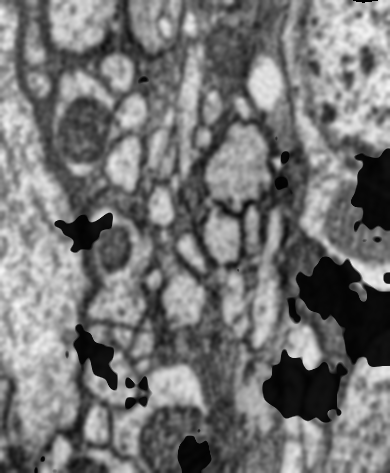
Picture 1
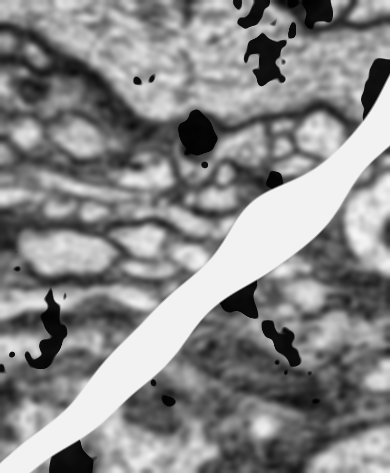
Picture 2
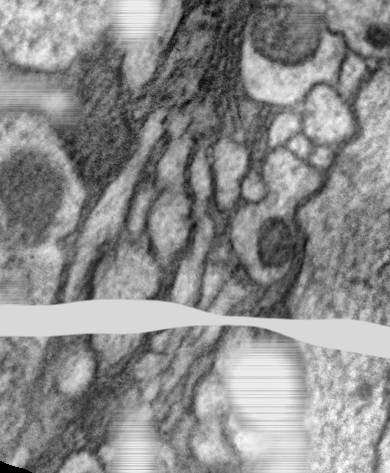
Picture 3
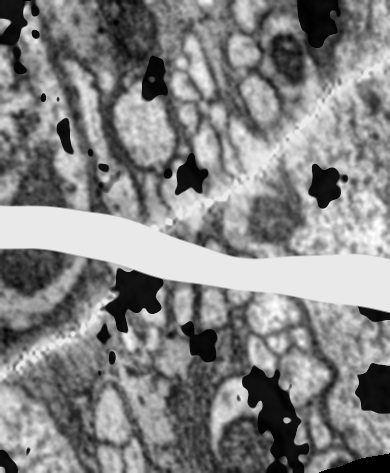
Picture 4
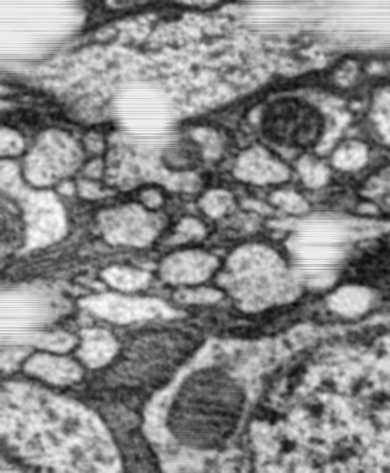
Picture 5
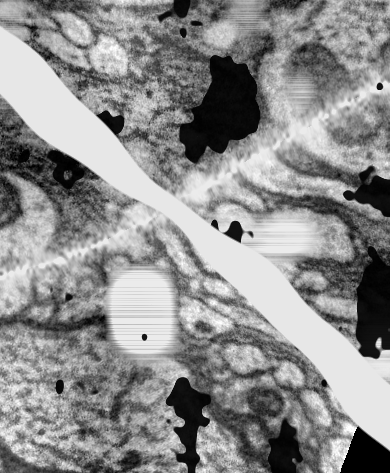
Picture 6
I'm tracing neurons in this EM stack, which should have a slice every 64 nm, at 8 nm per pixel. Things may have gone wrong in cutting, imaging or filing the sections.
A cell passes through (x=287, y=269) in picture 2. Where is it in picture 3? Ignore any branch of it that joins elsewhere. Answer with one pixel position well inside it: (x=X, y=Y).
(x=200, y=180)

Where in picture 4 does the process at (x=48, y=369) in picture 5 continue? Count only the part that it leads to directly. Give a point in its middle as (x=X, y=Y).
(x=109, y=460)

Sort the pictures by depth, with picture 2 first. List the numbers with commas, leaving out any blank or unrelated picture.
2, 6, 4, 3, 1, 5

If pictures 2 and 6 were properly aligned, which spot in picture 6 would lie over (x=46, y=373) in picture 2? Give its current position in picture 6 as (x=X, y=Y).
(x=379, y=131)

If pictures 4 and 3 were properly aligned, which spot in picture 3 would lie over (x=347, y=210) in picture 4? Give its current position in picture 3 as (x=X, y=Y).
(x=352, y=249)

